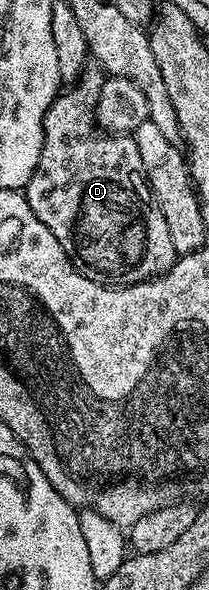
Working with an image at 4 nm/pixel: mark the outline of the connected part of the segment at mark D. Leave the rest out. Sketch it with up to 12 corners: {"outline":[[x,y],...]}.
{"outline":[[88,65],[43,121],[25,193],[86,278],[173,268],[134,137]]}

